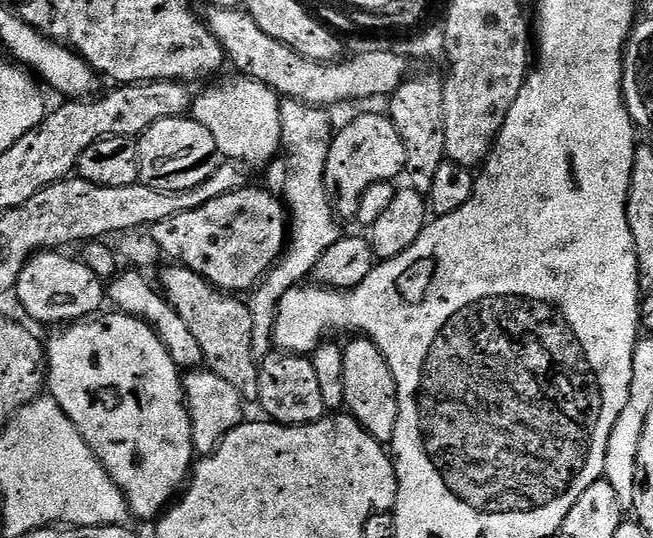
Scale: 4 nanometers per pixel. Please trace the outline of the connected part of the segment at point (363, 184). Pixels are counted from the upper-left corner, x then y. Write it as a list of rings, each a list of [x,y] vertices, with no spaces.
[[[364,112],[356,116],[344,129],[337,131],[331,139],[329,156],[325,164],[325,186],[335,207],[335,215],[340,218],[355,218],[362,194],[374,186],[374,182],[395,181],[404,171],[406,146],[402,134],[387,115]]]

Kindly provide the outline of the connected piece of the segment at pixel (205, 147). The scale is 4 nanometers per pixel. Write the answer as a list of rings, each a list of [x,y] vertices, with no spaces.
[[[175,116],[162,122],[154,122],[139,137],[140,179],[139,183],[163,192],[181,192],[194,186],[202,186],[220,169],[222,157],[216,150],[214,134],[196,120]]]

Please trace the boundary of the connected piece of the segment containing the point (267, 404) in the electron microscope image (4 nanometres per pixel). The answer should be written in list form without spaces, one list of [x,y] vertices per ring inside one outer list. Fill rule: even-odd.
[[[273,350],[264,362],[260,364],[260,398],[259,407],[264,407],[264,412],[269,421],[277,424],[295,426],[297,424],[312,424],[315,420],[322,420],[326,409],[322,402],[322,389],[318,386],[318,377],[314,374],[314,366],[307,355]]]

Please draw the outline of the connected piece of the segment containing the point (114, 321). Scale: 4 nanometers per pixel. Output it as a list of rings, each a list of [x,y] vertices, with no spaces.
[[[101,315],[57,331],[60,333],[46,344],[46,384],[51,399],[68,415],[112,481],[122,490],[129,513],[135,519],[137,516],[140,520],[155,521],[189,483],[194,468],[192,414],[186,403],[181,369],[177,368],[155,328],[138,316],[115,315]]]

